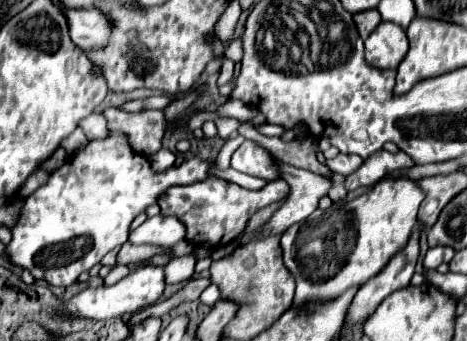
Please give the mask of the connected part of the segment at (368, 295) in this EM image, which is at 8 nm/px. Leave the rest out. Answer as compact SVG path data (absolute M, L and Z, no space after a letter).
M419 231L411 233L407 245L401 251L397 251L397 255L393 255L389 263L357 291L349 307L345 325L365 321L387 295L407 287L415 273L417 261L419 261Z

